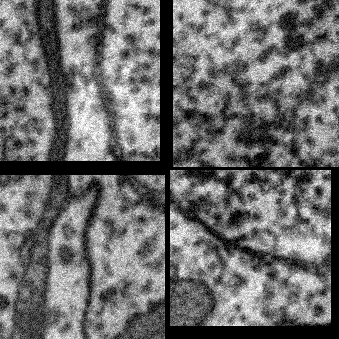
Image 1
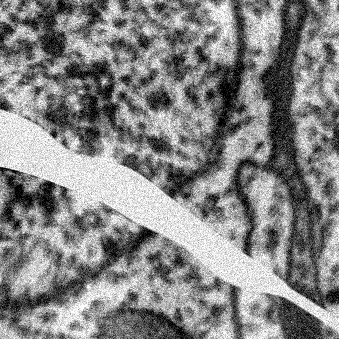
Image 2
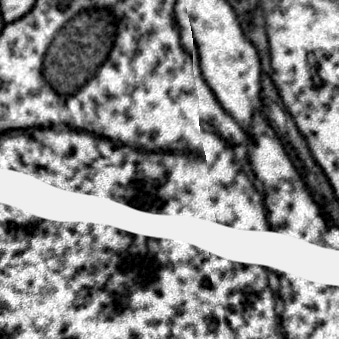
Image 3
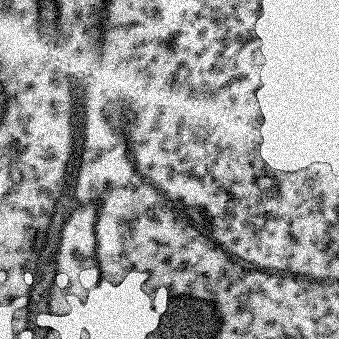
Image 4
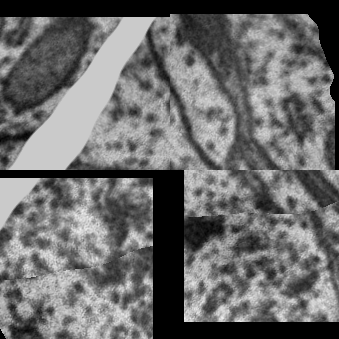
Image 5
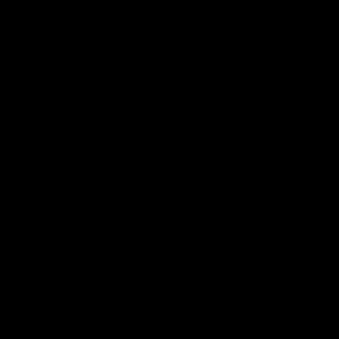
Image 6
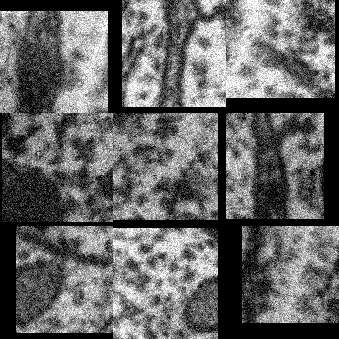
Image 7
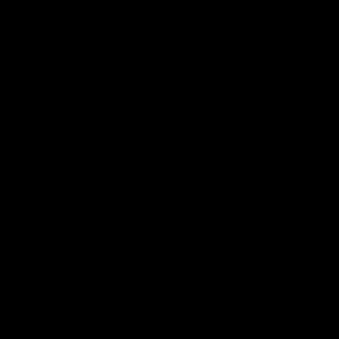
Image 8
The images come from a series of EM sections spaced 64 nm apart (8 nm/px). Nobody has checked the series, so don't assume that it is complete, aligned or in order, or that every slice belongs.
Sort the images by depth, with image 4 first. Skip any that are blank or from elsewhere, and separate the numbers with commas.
4, 1, 2, 5, 3, 7

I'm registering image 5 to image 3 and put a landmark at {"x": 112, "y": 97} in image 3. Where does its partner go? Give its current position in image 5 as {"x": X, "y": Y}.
{"x": 101, "y": 133}

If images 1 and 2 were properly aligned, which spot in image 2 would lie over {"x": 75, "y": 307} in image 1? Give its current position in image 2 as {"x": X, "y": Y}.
{"x": 253, "y": 312}

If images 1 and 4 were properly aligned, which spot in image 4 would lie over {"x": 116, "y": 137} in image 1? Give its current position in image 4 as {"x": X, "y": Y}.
{"x": 133, "y": 149}

